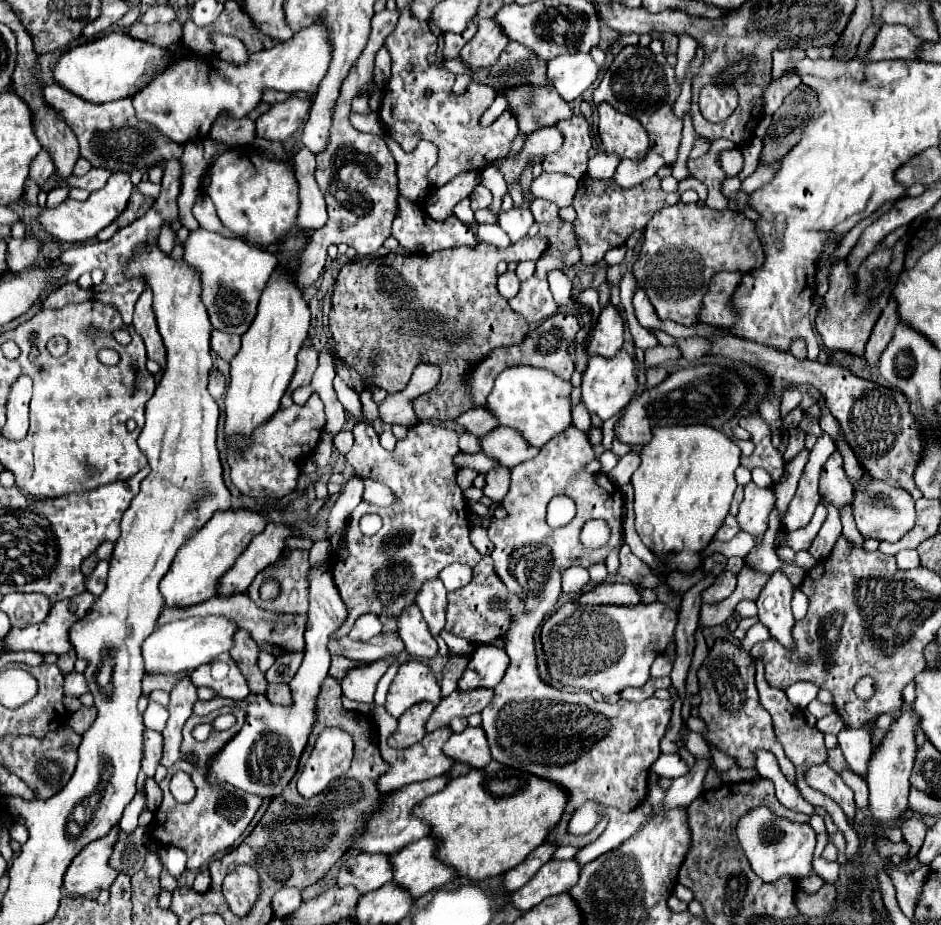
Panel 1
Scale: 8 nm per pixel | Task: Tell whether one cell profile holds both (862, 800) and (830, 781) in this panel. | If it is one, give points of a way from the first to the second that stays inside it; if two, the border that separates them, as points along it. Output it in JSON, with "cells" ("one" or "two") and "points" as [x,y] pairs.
{"cells":"two","points":[[840,773],[842,780],[844,780],[844,782],[853,790],[856,807]]}

